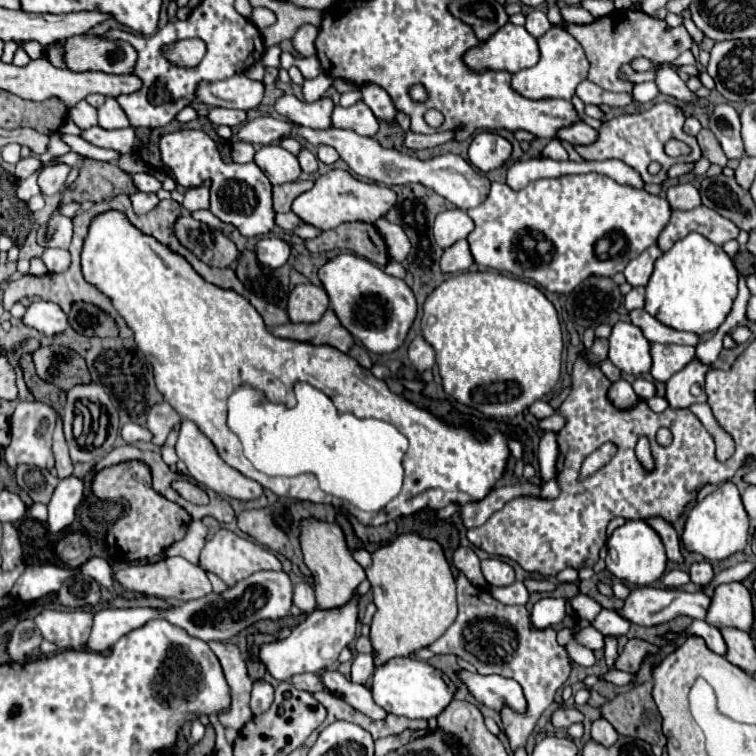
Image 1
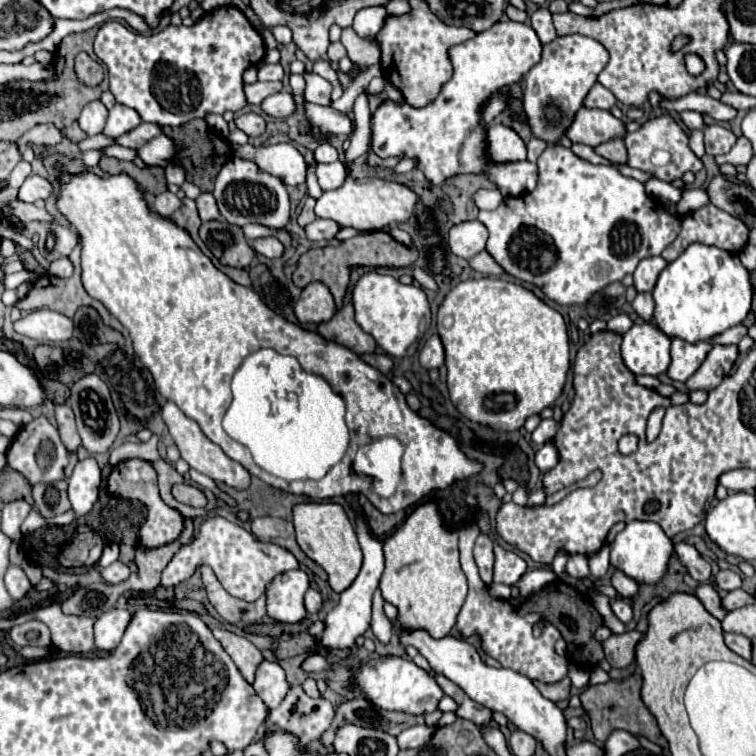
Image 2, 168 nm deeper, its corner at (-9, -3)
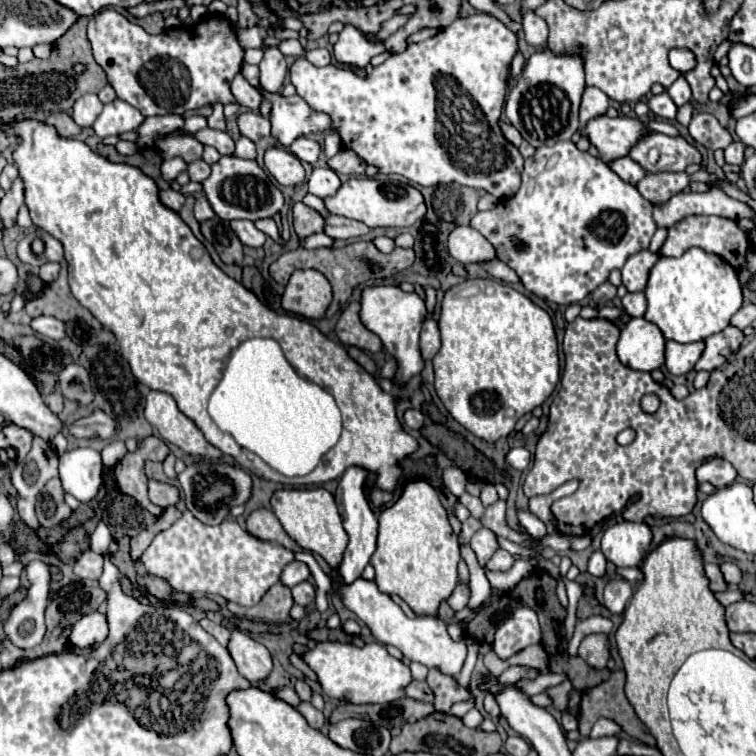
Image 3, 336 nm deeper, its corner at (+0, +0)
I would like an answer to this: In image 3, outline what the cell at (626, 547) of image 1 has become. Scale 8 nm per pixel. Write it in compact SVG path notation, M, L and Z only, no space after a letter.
M620 521L606 527L602 535L602 553L616 567L638 567L652 543L646 523Z

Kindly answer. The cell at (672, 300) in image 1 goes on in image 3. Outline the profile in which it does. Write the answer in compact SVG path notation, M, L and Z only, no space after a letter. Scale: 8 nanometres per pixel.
M698 247L688 249L682 257L660 257L650 271L644 293L648 301L644 317L658 325L666 339L678 343L704 341L722 331L728 327L732 315L742 307L742 287L736 271L722 257Z

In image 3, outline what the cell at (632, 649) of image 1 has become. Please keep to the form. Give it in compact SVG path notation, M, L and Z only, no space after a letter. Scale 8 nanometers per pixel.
M586 635L580 643L578 655L586 661L586 665L594 667L594 669L604 669L608 659L610 659L610 645L608 645L608 637L606 635Z

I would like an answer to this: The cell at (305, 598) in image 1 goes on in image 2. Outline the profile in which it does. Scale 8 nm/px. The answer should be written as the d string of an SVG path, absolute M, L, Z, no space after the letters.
M309 588L307 594L305 594L305 608L307 608L307 612L317 614L321 610L321 604L323 604L321 594L315 588Z

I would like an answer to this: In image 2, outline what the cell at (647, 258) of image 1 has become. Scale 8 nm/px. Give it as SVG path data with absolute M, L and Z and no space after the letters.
M649 256L649 258L641 260L639 266L637 266L637 270L633 272L637 292L651 292L653 286L655 286L655 282L657 282L657 276L661 274L661 270L665 266L667 266L667 262L661 256Z

